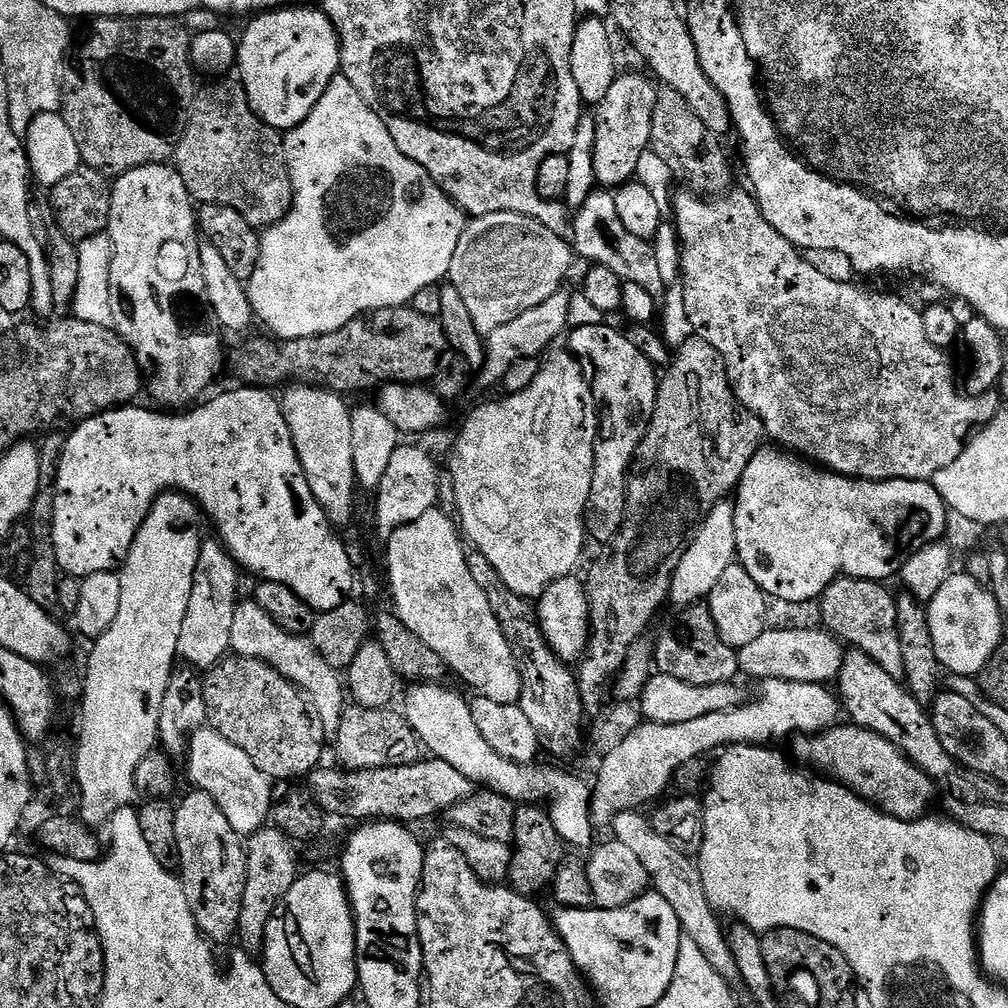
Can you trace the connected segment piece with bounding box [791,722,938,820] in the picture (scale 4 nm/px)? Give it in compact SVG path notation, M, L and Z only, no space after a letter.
M852 722L841 723L824 732L797 735L791 744L791 755L797 761L800 759L801 765L809 764L810 767L817 768L812 770L827 774L836 783L852 789L857 796L869 804L875 804L887 816L896 816L899 820L923 817L927 813L924 811L932 804L932 796L934 800L937 795L937 785L931 777L914 765L911 758L905 756L897 745Z

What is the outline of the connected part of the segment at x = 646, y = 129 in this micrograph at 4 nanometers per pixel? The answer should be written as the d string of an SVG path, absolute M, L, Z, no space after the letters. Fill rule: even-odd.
M641 72L617 75L614 86L610 86L606 98L602 98L602 102L595 105L596 133L592 153L594 178L601 189L615 190L629 183L644 160L644 151L649 151L658 88L651 75Z

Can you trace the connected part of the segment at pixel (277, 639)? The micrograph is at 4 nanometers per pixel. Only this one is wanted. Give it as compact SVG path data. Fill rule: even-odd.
M241 600L234 610L234 623L230 630L231 651L238 656L252 656L265 660L270 667L278 670L290 683L300 689L308 698L312 711L316 713L325 733L334 734L346 707L346 684L341 673L330 666L318 652L307 635L287 632L262 610L253 600Z

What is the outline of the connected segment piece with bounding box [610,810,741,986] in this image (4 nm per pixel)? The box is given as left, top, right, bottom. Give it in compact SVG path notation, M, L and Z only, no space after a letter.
M640 810L619 812L612 819L611 835L618 842L624 843L632 853L638 854L638 862L642 862L651 887L658 894L662 894L666 902L670 902L674 914L678 914L680 919L681 933L697 944L708 966L718 970L720 977L730 986L739 985L741 978L734 954L728 945L727 931L723 925L720 926L721 917L716 909L710 906L710 898L706 898L697 861L687 852L674 850L674 846L670 846L670 842L666 842L666 838L662 838L662 834L654 830L651 819L642 813Z

